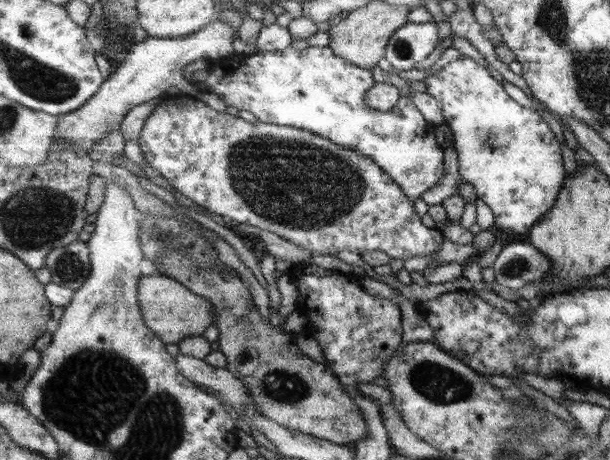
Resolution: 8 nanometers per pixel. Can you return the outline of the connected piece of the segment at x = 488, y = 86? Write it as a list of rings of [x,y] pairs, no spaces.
[[[461,56],[437,74],[427,76],[424,81],[429,95],[441,103],[446,124],[451,129],[456,146],[463,181],[470,183],[479,197],[492,211],[495,226],[504,232],[529,233],[542,217],[556,204],[560,191],[567,181],[568,171],[564,164],[562,145],[555,131],[537,110],[523,107],[509,97],[503,83],[483,67],[479,61]]]

